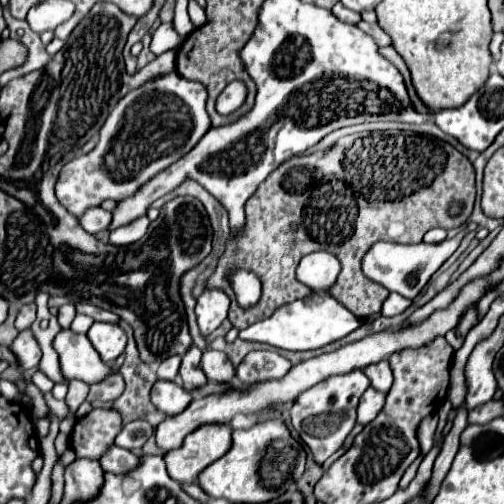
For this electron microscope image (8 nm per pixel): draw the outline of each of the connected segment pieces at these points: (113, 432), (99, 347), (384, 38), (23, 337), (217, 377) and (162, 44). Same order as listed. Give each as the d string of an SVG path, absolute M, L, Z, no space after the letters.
M93 408L87 416L79 418L69 436L69 446L77 458L99 460L115 444L115 436L121 432L123 420L115 408Z
M95 322L89 328L87 338L91 340L93 348L99 352L103 362L113 362L119 354L123 354L125 344L127 344L127 336L121 330L121 326L107 324L107 322Z
M359 22L357 24L363 32L367 32L375 42L377 46L391 46L391 38L383 32L383 28L379 28L379 24L367 24L367 22Z
M29 328L19 332L15 342L11 344L11 350L15 352L15 356L19 356L21 370L35 368L41 360L41 348L39 348L39 344L37 344L37 340Z
M211 348L201 356L201 370L205 372L209 382L229 382L235 376L235 368L227 360L227 356Z
M172 22L163 23L153 32L150 50L158 56L163 52L175 49L183 41L184 39L175 32Z

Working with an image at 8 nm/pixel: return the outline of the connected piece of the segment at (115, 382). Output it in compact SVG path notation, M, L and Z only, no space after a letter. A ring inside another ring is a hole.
M115 372L115 374L107 376L107 380L101 380L99 384L91 384L87 400L89 402L93 402L93 400L113 402L113 400L117 400L123 394L123 388L125 388L123 376L121 376L121 372Z

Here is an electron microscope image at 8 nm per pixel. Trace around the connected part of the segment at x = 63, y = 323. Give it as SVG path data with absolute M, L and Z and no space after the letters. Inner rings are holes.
M65 304L65 306L61 306L59 308L59 326L62 329L69 329L71 326L71 320L75 318L75 306L73 304Z

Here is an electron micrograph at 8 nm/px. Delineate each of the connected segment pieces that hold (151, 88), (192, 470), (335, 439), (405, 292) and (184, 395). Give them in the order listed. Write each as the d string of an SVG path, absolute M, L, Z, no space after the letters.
M145 82L143 86L131 90L119 104L111 110L107 122L101 128L99 144L89 152L73 158L67 162L59 174L55 192L59 202L75 216L81 216L87 208L101 206L103 200L125 200L127 196L135 194L147 180L163 172L163 168L169 168L177 160L181 160L195 144L205 136L205 132L211 128L207 110L205 110L207 90L203 84L193 82Z
M205 424L203 428L191 432L185 438L183 448L165 454L169 476L179 484L197 480L199 472L203 472L231 448L231 434L231 424Z
M355 370L349 374L329 376L327 380L315 384L315 388L309 388L307 392L301 392L297 396L295 404L291 406L291 422L293 428L299 432L301 440L309 446L317 464L323 464L331 454L335 454L343 446L347 434L355 426L355 410L367 386L367 376L361 370Z
M470 222L455 238L443 240L439 244L421 242L421 244L409 246L409 244L397 244L397 242L375 242L363 256L363 274L373 282L383 284L389 292L399 292L401 296L413 300L423 290L423 286L429 282L429 278L441 268L441 264L457 250L465 234L476 231L477 228L476 223Z
M157 380L151 390L151 402L167 416L177 416L179 412L183 412L183 408L187 408L191 400L191 392L169 380Z

